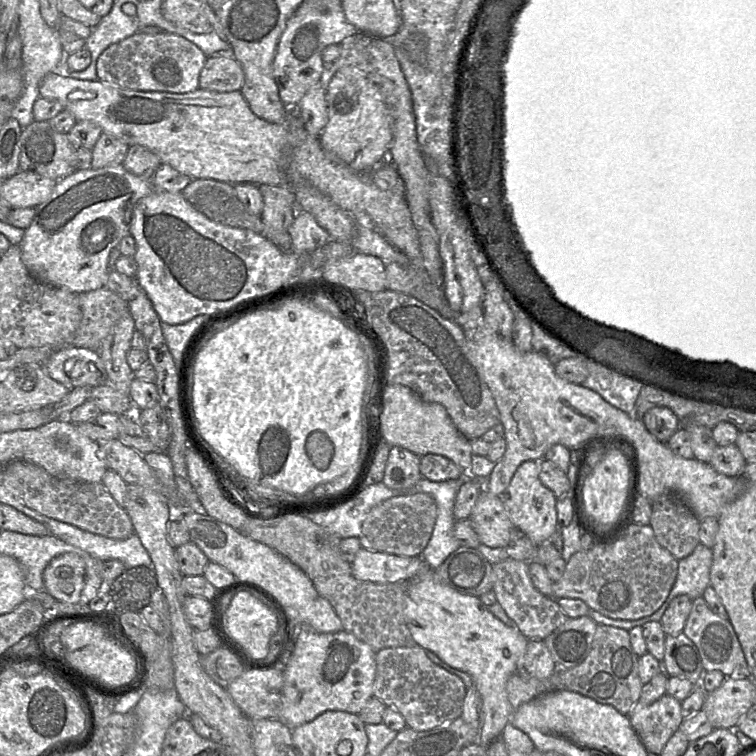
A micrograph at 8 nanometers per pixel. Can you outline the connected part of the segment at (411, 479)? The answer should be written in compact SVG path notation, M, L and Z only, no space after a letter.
M392 446L382 482L391 489L408 489L421 478L420 457L403 447Z

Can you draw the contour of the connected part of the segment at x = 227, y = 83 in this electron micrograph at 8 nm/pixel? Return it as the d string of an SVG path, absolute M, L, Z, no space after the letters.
M210 57L199 76L199 88L213 92L240 91L245 76L235 58Z

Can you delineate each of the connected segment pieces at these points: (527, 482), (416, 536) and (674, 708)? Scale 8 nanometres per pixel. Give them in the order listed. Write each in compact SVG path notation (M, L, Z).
M523 462L517 468L508 487L498 495L514 527L537 546L557 531L557 498L541 483L539 462Z
M427 493L389 498L370 510L362 523L362 548L398 556L421 556L427 546L438 516L434 498Z
M665 694L650 705L637 703L628 714L631 726L648 753L661 755L684 721L681 702Z

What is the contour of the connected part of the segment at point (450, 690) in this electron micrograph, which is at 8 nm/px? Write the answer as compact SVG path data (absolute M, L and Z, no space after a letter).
M420 646L385 648L376 652L375 660L373 696L399 712L407 728L428 731L461 717L467 694L465 684L460 677L434 664L425 649Z

